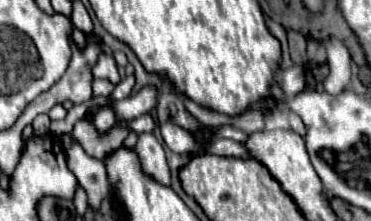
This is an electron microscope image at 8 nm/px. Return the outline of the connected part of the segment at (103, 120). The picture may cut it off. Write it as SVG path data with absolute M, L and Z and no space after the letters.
M104 106L104 108L96 114L96 118L94 118L94 128L96 128L96 132L100 132L100 134L108 132L114 124L116 124L116 116L114 116L114 112L112 112L108 106Z

